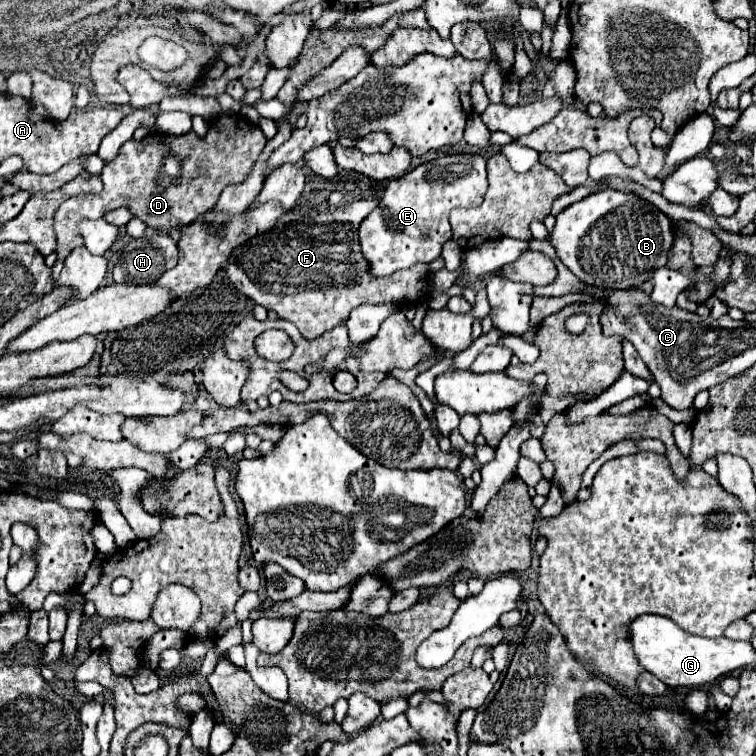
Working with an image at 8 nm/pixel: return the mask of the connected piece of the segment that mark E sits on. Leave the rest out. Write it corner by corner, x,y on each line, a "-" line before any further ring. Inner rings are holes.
451,154
451,156
443,156
437,160
419,164
415,170
393,180
387,186
379,206
359,226
361,250
363,250
363,256
371,262
371,272
375,276
391,276
397,270
411,268
415,262
431,262
437,256
441,256
443,244
447,240
451,240
449,212
457,206
471,208
471,206
479,206
483,202
483,196
487,192
485,164
487,164
485,158
477,156
477,154
-
425,232
429,234
429,238
421,238

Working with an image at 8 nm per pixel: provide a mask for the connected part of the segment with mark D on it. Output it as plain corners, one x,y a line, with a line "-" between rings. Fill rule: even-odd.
221,114
219,118
215,118
215,122
211,122
211,130
207,132
207,138
199,138
195,132
187,132
185,136
171,136
171,134
163,134
163,132
155,132
155,134
147,134
141,142
129,140
119,148
119,154
115,160
107,162
103,168
103,192
91,196
91,194
79,194
79,196
71,196
67,202
63,202
57,212
55,212
55,234
57,234
57,260
63,262
67,258
67,254
81,244
83,238
79,238
79,230
77,230
77,222
81,216
87,218
103,218
105,214
109,214
111,210
119,208
119,206
127,206
131,208
131,212
141,218
149,228
155,230
171,230
175,226
187,226
191,224
195,218
199,218
201,214
205,214
207,210
211,210
211,206
215,206
215,198
219,198
219,194
223,192
225,186
231,184
241,184
249,174
253,164
257,162
259,154
263,152
267,144
265,134
261,132
259,126
251,126
247,120
239,118
239,116
229,116
229,114
-
175,158
181,166
179,176
171,176
165,170
167,160

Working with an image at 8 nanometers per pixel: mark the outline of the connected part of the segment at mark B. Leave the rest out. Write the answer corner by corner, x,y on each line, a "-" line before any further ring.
605,188
565,208
557,216
549,242
555,246
559,260
585,284
625,290
651,280
655,270
667,264
673,236
671,220
651,202
635,194

